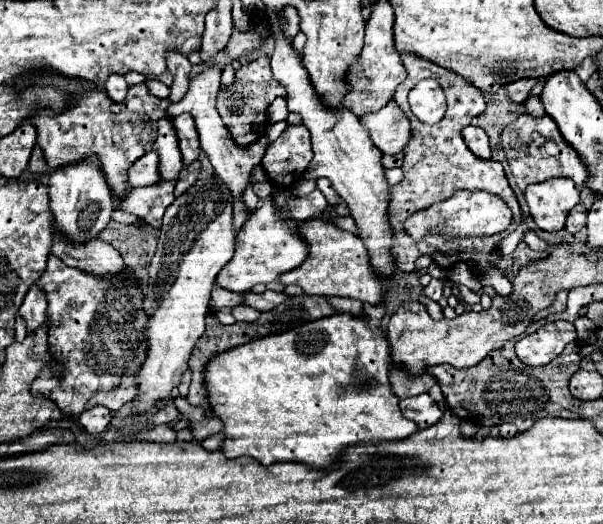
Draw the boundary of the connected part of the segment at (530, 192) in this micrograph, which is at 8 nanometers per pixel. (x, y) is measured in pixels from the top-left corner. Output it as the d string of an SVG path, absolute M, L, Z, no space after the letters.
M547 179L525 189L531 217L543 231L565 227L567 213L579 203L579 189L571 179Z

